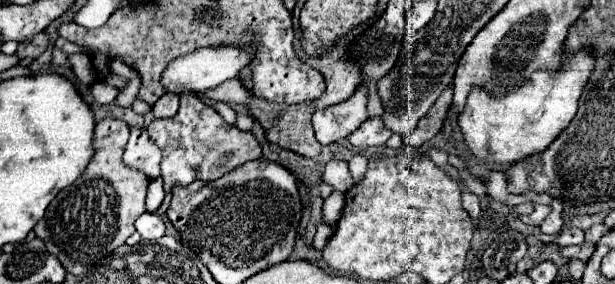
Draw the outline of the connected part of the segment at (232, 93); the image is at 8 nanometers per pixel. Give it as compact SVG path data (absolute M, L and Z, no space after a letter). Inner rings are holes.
M231 78L223 84L219 84L217 88L213 90L207 90L207 92L201 92L205 96L209 96L211 100L221 100L221 102L227 102L227 104L245 104L245 100L249 100L249 92L243 88L243 84L239 82L239 78Z

